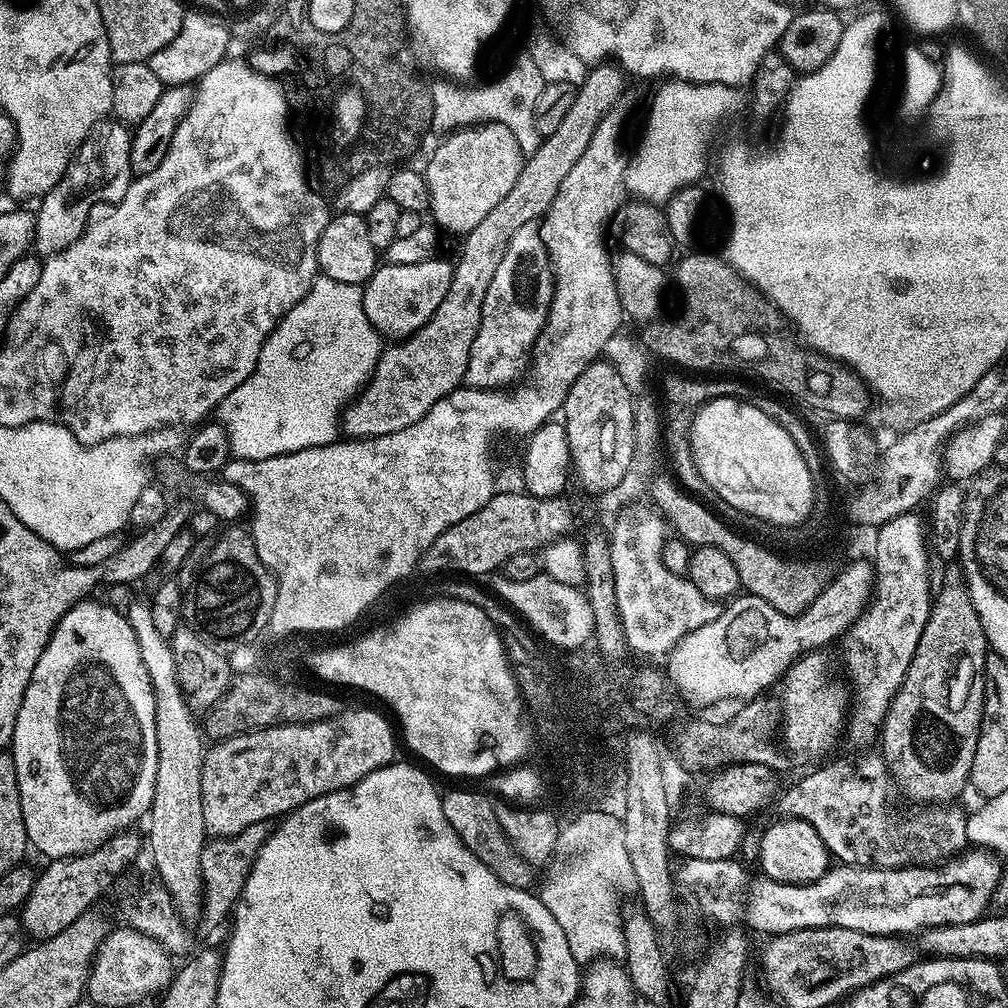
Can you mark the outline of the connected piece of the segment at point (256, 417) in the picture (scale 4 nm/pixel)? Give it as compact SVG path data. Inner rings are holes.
M317 275L307 294L276 323L276 329L266 338L250 378L220 403L218 418L228 430L233 457L274 458L287 452L333 443L338 436L338 421L346 402L367 384L380 360L380 340L381 332L366 316L363 287Z

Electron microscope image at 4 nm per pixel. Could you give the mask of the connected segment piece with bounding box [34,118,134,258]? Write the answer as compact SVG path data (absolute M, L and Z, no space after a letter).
M105 118L92 127L91 134L72 157L72 163L64 171L63 178L44 193L39 201L40 209L35 209L34 248L41 257L53 256L73 244L84 232L90 210L102 204L116 204L123 198L134 179L131 146L132 132L129 125L115 118Z

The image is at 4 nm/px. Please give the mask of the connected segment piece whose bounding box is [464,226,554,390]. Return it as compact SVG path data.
M532 226L518 230L518 234L514 234L514 238L508 243L506 254L502 254L502 262L494 274L494 282L490 282L486 302L482 304L482 322L478 326L478 334L474 334L474 346L470 346L470 362L464 375L464 384L467 387L503 390L513 382L519 381L516 380L519 376L521 379L522 373L530 363L534 342L548 321L553 290L552 263L539 231Z

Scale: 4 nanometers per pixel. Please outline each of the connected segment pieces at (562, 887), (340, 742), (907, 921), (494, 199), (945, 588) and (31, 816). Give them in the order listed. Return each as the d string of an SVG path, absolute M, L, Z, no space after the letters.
M580 810L576 817L561 827L560 840L568 844L580 844L557 868L547 869L548 877L538 889L541 902L554 914L562 934L566 934L566 943L570 945L570 954L574 954L576 963L581 966L593 962L620 962L626 954L626 938L622 914L616 910L616 887L633 879L630 857L623 842L624 821L619 815L602 810Z
M347 708L313 724L279 724L213 743L205 751L202 766L202 818L205 833L212 838L233 836L246 830L246 826L275 821L314 798L351 788L374 770L393 763L397 759L396 740L398 744L393 721L388 721L382 713L372 708Z
M968 850L963 854L941 863L939 866L921 866L918 868L850 868L847 866L829 867L828 873L822 878L815 880L810 884L783 884L777 880L759 878L748 888L748 909L744 916L747 927L753 933L768 932L769 937L781 936L784 932L793 932L794 930L806 930L807 928L845 928L846 930L858 930L862 934L874 934L875 936L894 936L903 937L903 932L919 933L926 928L937 928L938 926L950 926L951 924L969 924L975 920L981 919L992 903L994 886L1000 877L1000 864L992 861L993 857L984 850Z
M475 124L449 132L439 142L423 169L430 194L431 219L437 229L466 234L510 194L524 169L526 156L521 152L514 134L504 125Z
M948 562L943 565L944 585L937 587L934 592L932 609L926 622L926 630L922 630L922 638L918 638L918 650L914 650L914 658L910 658L910 666L900 683L900 689L894 694L894 698L888 703L888 712L884 715L884 722L879 729L880 748L884 760L888 763L888 769L892 774L895 783L899 785L905 793L910 792L917 801L924 802L952 802L957 799L956 795L965 787L969 787L968 775L974 762L974 750L978 750L978 734L980 733L980 723L982 722L982 710L984 709L984 663L989 654L988 639L982 630L982 622L978 618L978 610L974 610L974 602L970 598L967 578L959 563Z
M89 598L81 600L80 603L75 604L73 608L64 615L58 622L58 626L52 631L50 642L46 646L46 650L42 650L42 658L38 658L38 666L34 666L34 674L30 678L30 682L24 691L24 697L20 703L18 710L18 718L14 726L14 734L12 735L12 742L10 751L14 758L14 766L18 774L18 794L22 798L22 818L26 818L26 834L28 835L28 843L33 849L36 848L44 855L44 858L55 858L57 856L80 856L83 852L94 850L98 846L102 846L102 842L106 842L114 833L125 829L128 822L134 821L138 816L143 817L148 809L152 807L152 799L154 798L154 774L158 774L158 742L154 738L154 694L150 686L150 674L146 674L146 666L140 657L140 643L134 634L134 630L130 626L127 615L119 607L108 604L95 604L95 599Z

